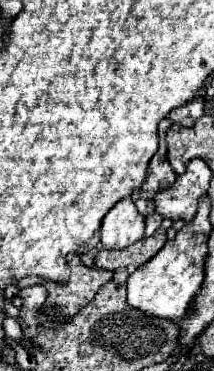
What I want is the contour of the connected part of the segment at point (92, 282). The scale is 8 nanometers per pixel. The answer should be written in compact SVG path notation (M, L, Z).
M69 254L69 256L67 256L67 266L71 268L71 276L69 276L69 280L67 280L65 284L49 282L49 280L45 280L45 278L37 278L37 276L27 276L27 278L23 278L21 282L17 282L19 290L23 290L23 288L27 288L27 286L33 286L33 284L37 284L37 282L41 282L41 284L47 288L49 298L47 298L47 302L43 304L43 308L41 308L41 312L39 312L39 320L41 320L41 324L43 324L45 328L61 328L71 316L75 316L75 314L79 312L79 308L83 308L85 304L91 302L91 298L99 292L99 288L101 288L105 282L111 280L111 272L95 270L95 268L83 266L77 254Z

